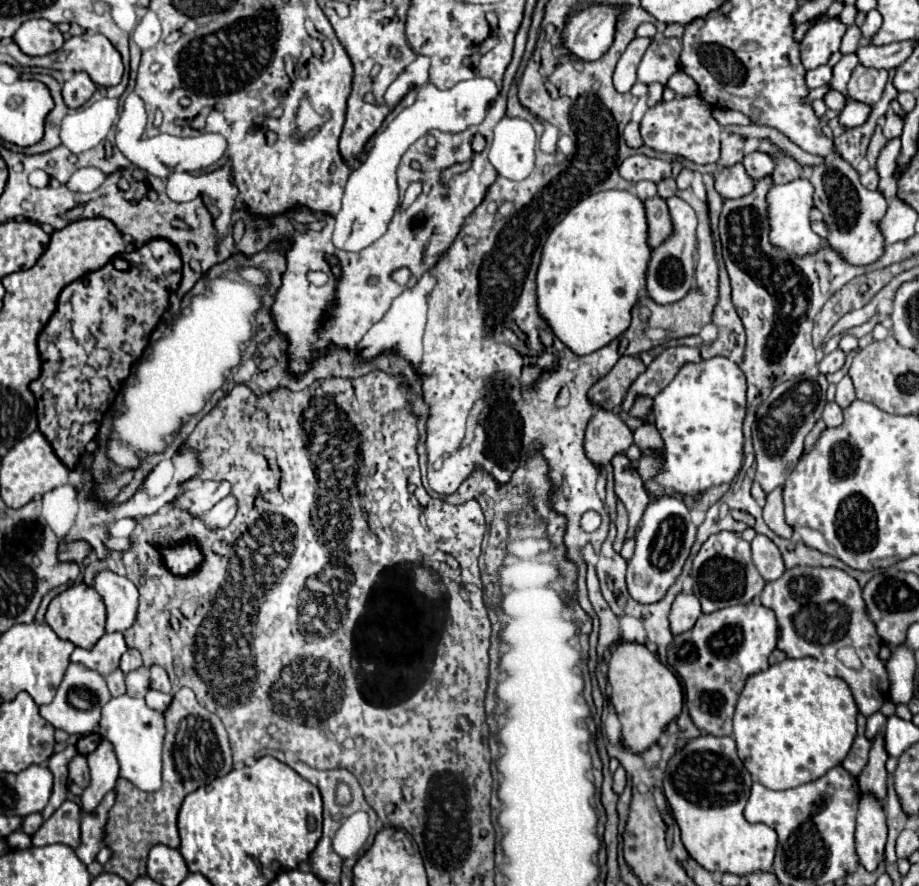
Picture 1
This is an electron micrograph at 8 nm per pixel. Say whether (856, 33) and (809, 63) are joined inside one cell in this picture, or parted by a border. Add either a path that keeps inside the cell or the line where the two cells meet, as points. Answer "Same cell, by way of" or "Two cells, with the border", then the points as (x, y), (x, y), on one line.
Two cells, with the border (839, 51), (841, 41), (844, 37), (844, 34), (846, 33), (847, 27)

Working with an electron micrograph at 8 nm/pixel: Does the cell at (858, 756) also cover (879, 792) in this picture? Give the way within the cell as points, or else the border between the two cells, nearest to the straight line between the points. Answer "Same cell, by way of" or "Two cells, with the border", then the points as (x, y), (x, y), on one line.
Two cells, with the border (857, 777), (860, 775), (860, 772), (863, 772), (864, 766), (866, 766), (866, 764), (868, 763), (871, 741)

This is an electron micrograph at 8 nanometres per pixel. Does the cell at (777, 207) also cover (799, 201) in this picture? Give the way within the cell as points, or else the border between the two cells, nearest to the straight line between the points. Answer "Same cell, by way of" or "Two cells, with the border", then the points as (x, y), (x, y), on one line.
Same cell, by way of (788, 205)

